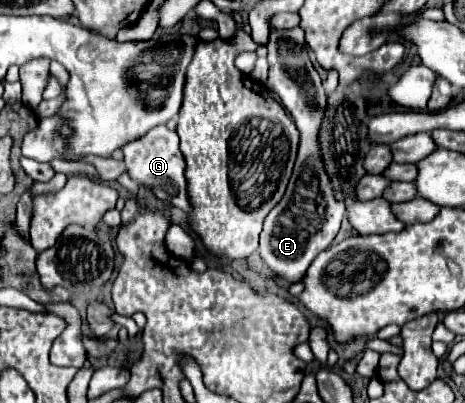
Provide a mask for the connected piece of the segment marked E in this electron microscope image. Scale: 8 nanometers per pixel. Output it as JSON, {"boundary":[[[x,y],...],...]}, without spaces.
{"boundary":[[[300,28],[272,30],[268,42],[268,64],[270,70],[268,70],[266,88],[272,90],[280,98],[284,108],[292,114],[292,120],[300,130],[300,148],[284,198],[272,208],[272,212],[264,220],[258,252],[264,264],[274,274],[294,284],[304,278],[312,260],[322,250],[326,250],[336,238],[340,230],[340,222],[344,218],[344,202],[336,198],[334,188],[330,184],[330,176],[326,174],[322,160],[322,148],[318,138],[320,138],[320,126],[328,96],[322,88],[320,74],[310,62],[304,42],[304,32]]]}

